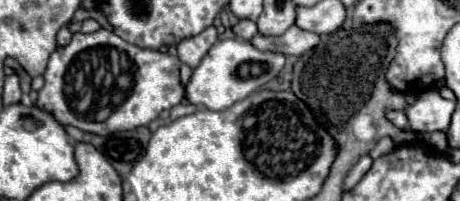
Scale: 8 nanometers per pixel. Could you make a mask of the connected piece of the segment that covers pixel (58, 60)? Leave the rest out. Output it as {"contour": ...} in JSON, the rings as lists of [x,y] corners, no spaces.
{"contour":[[[99,29],[89,35],[75,33],[69,45],[57,47],[49,57],[45,69],[45,85],[39,91],[37,107],[53,113],[55,119],[61,121],[63,125],[73,125],[81,131],[97,135],[111,135],[117,131],[137,129],[157,119],[163,109],[171,109],[181,103],[185,89],[179,79],[179,65],[181,63],[177,57],[171,57],[161,51],[139,49],[123,41],[109,29]]]}

